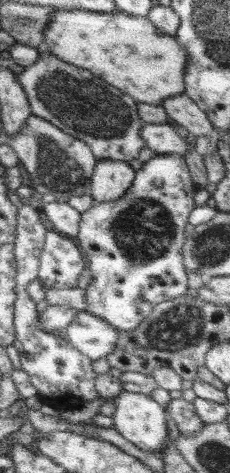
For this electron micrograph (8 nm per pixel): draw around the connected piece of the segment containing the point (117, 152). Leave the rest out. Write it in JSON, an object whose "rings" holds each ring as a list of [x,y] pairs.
{"rings":[[[44,50],[40,51],[34,64],[17,74],[17,81],[29,100],[31,114],[85,142],[98,161],[120,160],[128,163],[137,158],[145,147],[145,140],[141,137],[143,122],[138,116],[134,99],[114,86],[108,86],[84,68],[74,68]]]}

